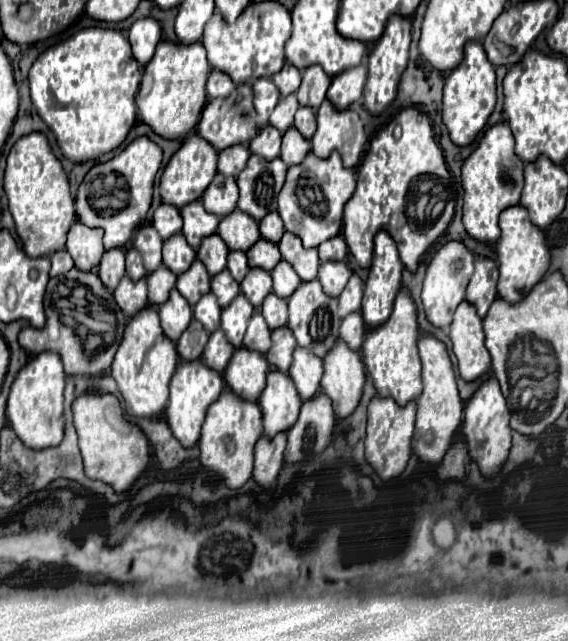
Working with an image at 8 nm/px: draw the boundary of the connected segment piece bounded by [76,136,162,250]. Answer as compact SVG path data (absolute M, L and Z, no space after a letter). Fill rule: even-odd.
M146 136L142 138L136 138L128 148L124 148L118 156L114 156L110 162L102 164L102 166L96 166L88 172L84 184L80 186L80 192L78 192L78 198L76 198L76 212L78 212L78 220L86 226L100 226L104 228L104 248L106 250L112 250L112 248L126 248L134 236L134 232L138 230L138 226L144 224L146 220L146 214L148 214L148 208L152 204L152 192L154 192L154 178L156 178L156 172L160 168L160 162L162 162L162 150L158 144L154 144L152 140L148 140ZM98 176L122 176L126 178L126 192L128 192L128 200L126 200L126 206L122 210L118 210L116 214L112 216L104 216L100 214L98 210L92 208L92 204L88 202L90 196L90 186L92 182L98 178Z

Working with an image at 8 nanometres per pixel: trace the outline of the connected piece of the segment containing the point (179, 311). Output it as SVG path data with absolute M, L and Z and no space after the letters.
M172 290L170 300L158 306L158 314L160 314L162 330L172 342L178 342L178 338L182 336L182 332L188 328L192 320L192 308L184 300L184 296L180 296L178 290Z

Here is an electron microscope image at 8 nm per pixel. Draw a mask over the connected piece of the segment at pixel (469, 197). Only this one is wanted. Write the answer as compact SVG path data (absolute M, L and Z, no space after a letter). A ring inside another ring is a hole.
M496 124L486 130L478 148L468 156L462 166L464 188L464 216L466 232L484 244L492 244L500 238L498 216L502 210L520 204L524 188L524 162L514 154L514 136L506 124Z

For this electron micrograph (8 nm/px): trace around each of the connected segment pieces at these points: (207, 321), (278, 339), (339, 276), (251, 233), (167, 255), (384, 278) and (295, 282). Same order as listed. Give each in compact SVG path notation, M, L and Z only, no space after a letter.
M212 292L204 294L200 302L194 306L194 318L204 326L206 332L216 332L220 328L220 312L222 310Z
M288 326L276 328L272 332L272 348L268 350L266 360L270 362L272 368L280 370L280 372L288 372L290 364L292 364L292 352L296 350L296 338L292 336L292 330Z
M324 262L318 270L318 280L324 288L324 292L332 298L340 296L340 292L344 290L348 278L350 278L350 268L344 262Z
M236 210L220 220L218 236L226 242L230 250L248 252L260 240L260 230L258 222L252 220L252 216Z
M176 234L172 236L172 240L164 242L162 258L164 258L164 266L178 276L190 268L196 254L192 252L192 248L188 248L188 242L184 240L184 236Z
M378 232L374 240L372 268L362 300L362 318L368 328L376 328L388 320L394 298L402 286L402 270L404 266L398 258L394 240L388 236L388 232Z
M280 260L280 264L270 274L274 280L274 294L280 298L290 298L294 294L294 290L300 286L298 274L286 260Z

